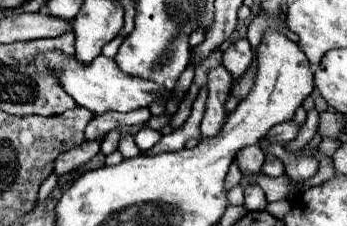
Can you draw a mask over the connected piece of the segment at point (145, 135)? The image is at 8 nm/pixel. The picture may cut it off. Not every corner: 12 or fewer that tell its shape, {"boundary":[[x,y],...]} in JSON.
{"boundary":[[144,129],[134,137],[138,149],[148,151],[158,143],[158,131]]}

